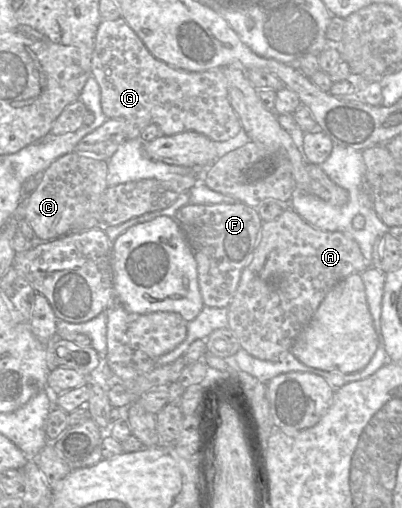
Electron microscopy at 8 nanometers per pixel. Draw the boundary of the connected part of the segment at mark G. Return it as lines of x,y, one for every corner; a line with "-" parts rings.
122,17
100,22
95,36
91,76
100,87
100,102
104,115
108,119
123,119
126,122
126,139
138,138
142,130
151,124
156,124
165,136
195,131
215,142
227,142
236,138
242,131
240,120
229,100
227,80
222,68
189,72
169,66
148,51

